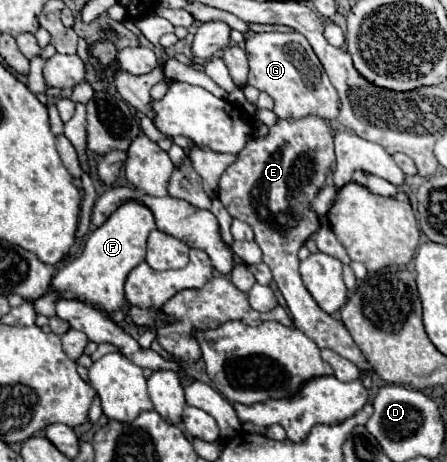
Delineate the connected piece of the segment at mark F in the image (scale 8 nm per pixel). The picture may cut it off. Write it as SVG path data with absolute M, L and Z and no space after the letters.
M137 201L123 203L101 227L87 235L81 253L53 275L51 291L57 295L57 299L89 301L91 305L109 313L109 317L115 319L117 323L123 321L125 317L123 285L129 271L137 267L141 261L145 261L145 241L153 229L155 217L145 205Z

